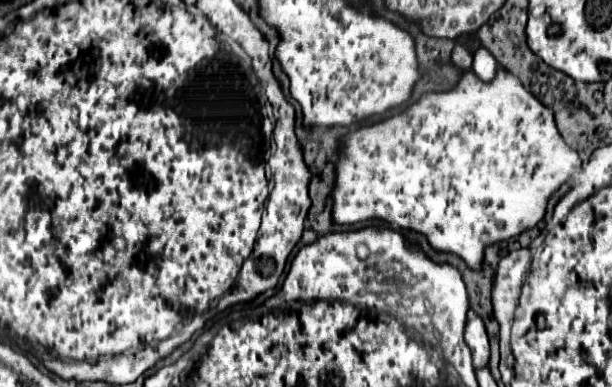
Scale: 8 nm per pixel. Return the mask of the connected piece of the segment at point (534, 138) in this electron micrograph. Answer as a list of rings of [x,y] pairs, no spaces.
[[[504,68],[498,70],[496,78],[492,82],[482,82],[480,78],[474,76],[474,72],[468,72],[464,80],[460,80],[460,88],[454,88],[452,92],[442,92],[442,94],[424,94],[416,104],[412,104],[406,112],[396,114],[392,118],[386,118],[374,126],[368,128],[358,128],[356,132],[348,134],[342,140],[342,150],[340,150],[340,162],[338,162],[338,178],[336,178],[336,188],[334,188],[334,212],[332,218],[338,224],[356,224],[368,218],[378,218],[390,224],[393,230],[416,230],[428,236],[428,242],[432,248],[450,252],[460,256],[470,268],[480,268],[484,248],[508,240],[512,236],[518,236],[520,232],[536,226],[544,218],[546,202],[556,192],[568,178],[572,178],[576,172],[580,172],[582,160],[576,150],[572,150],[562,136],[556,130],[552,110],[540,104],[522,84],[512,76],[510,72],[504,72]]]

